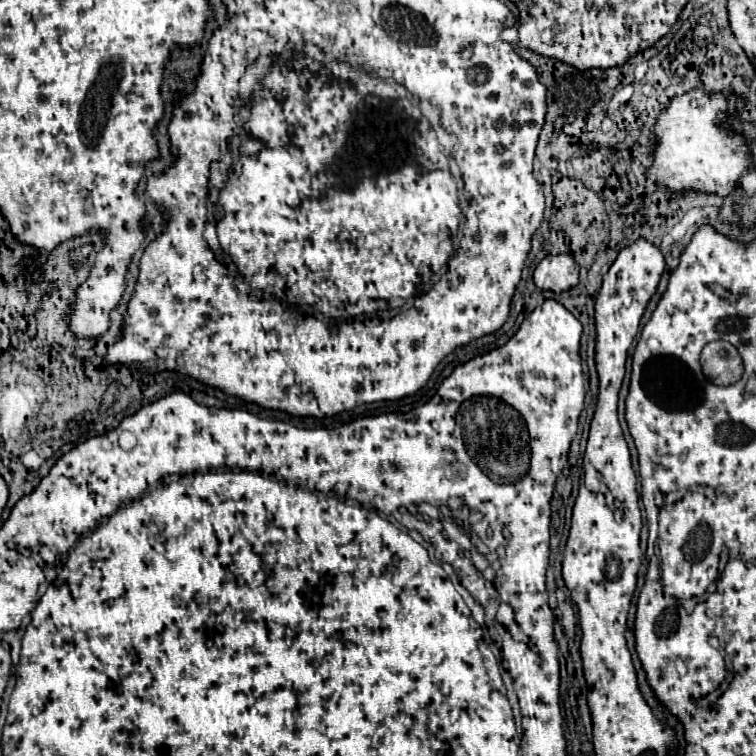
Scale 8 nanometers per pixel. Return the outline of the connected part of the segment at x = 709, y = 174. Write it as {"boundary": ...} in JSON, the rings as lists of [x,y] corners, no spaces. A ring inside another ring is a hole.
{"boundary":[[[690,89],[684,95],[672,97],[670,105],[660,113],[652,137],[656,139],[652,151],[652,165],[646,175],[660,187],[674,195],[684,191],[694,193],[716,193],[728,197],[738,179],[746,171],[754,171],[752,149],[742,135],[730,133],[720,121],[730,113],[734,91],[706,93],[704,89]],[[734,135],[734,137],[732,137]]]}

